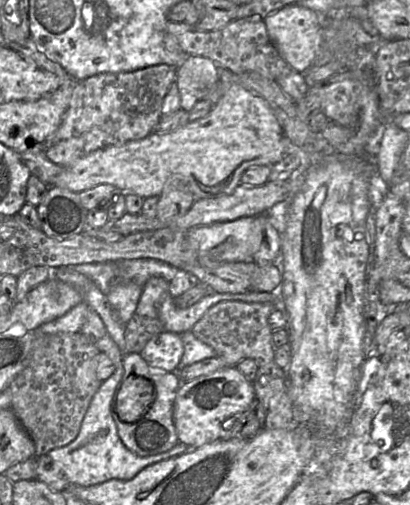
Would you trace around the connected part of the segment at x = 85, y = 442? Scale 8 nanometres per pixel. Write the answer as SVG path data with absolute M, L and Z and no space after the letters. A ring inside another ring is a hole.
M108 333L97 341L96 346L101 353L106 354L112 360L115 371L108 379L102 382L98 391L94 394L77 437L68 445L53 449L47 453L60 468L69 484L87 487L98 485L111 479L130 480L141 470L152 464L178 456L190 449L196 449L178 442L175 447L167 452L141 457L126 448L118 435L117 426L111 414L112 401L117 391L117 386L123 378L122 357L124 353L119 350L119 347Z

